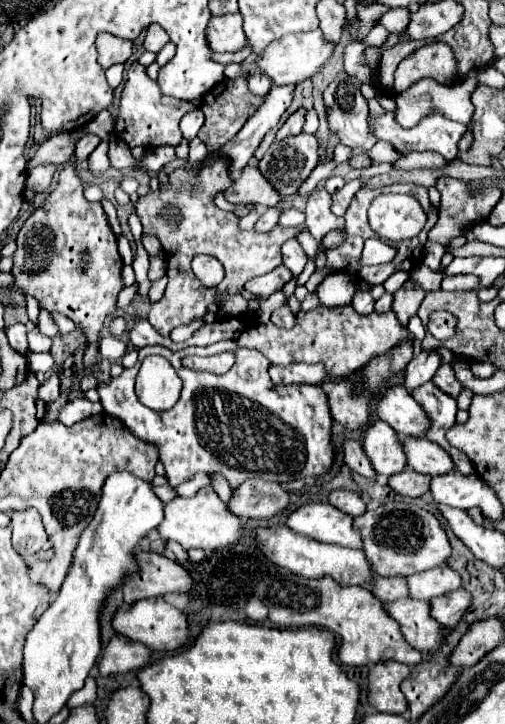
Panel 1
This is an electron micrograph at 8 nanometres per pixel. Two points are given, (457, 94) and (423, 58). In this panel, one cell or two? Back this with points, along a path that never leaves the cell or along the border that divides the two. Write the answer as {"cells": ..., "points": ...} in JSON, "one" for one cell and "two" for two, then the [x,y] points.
{"cells":"two","points":[[395,94],[411,89],[414,83],[420,82],[422,79],[435,79],[438,83],[449,86],[457,83],[460,79]]}

